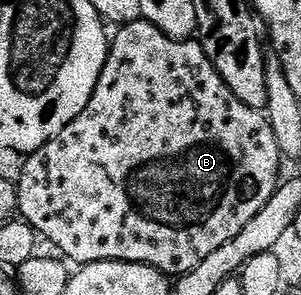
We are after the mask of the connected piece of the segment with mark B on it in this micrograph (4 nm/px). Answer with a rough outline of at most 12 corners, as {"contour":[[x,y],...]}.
{"contour":[[143,18],[25,159],[76,266],[194,270],[282,180],[261,109]]}

